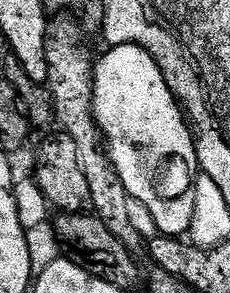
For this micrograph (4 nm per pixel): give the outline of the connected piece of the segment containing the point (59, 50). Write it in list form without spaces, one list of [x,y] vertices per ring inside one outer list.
[[[63,16],[60,22],[52,21],[47,27],[45,40],[45,60],[47,61],[47,91],[51,93],[51,108],[54,121],[59,122],[58,129],[73,140],[77,148],[77,160],[81,163],[81,173],[85,175],[89,187],[90,209],[125,244],[128,250],[138,251],[141,239],[137,228],[133,228],[129,220],[129,211],[125,208],[128,198],[125,184],[121,184],[121,176],[117,176],[117,168],[113,168],[111,157],[107,154],[103,136],[91,111],[91,72],[93,54],[83,47],[78,26],[70,22],[70,17]]]

